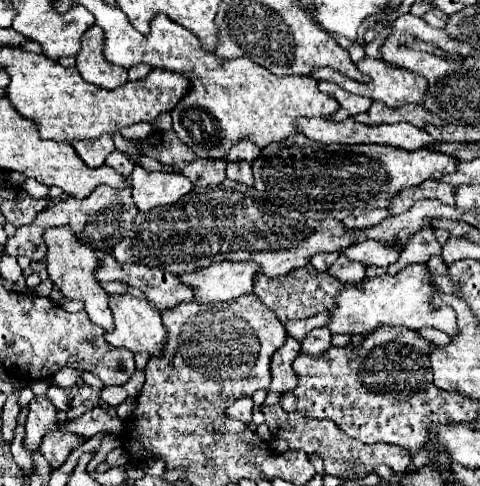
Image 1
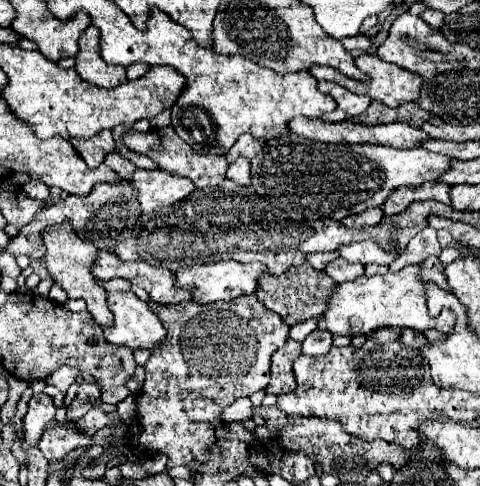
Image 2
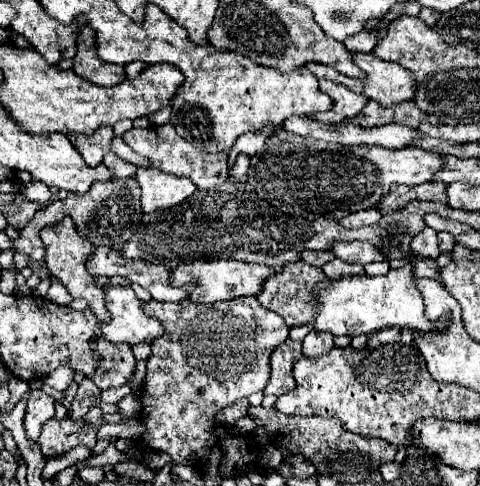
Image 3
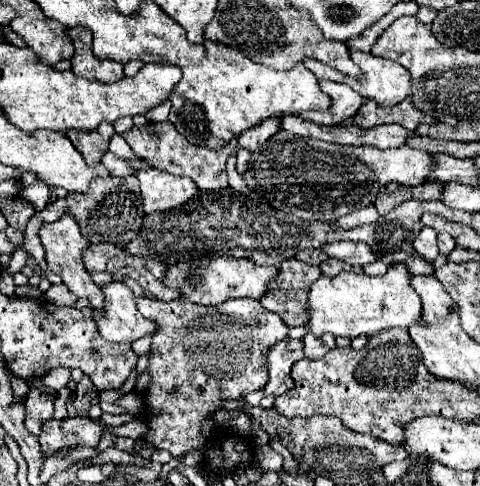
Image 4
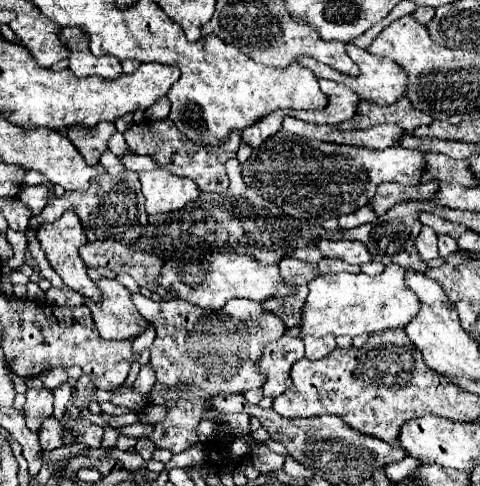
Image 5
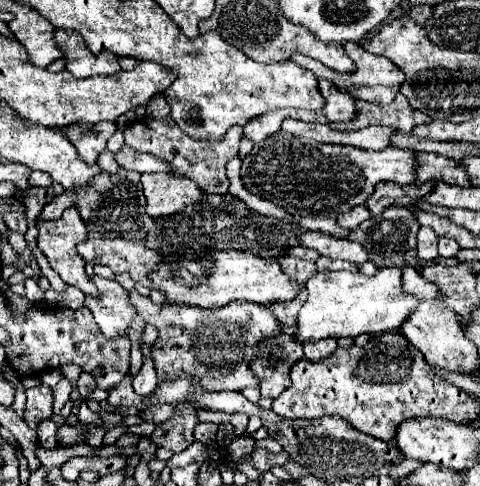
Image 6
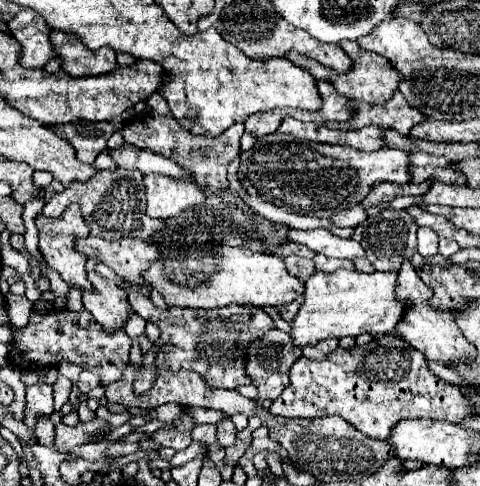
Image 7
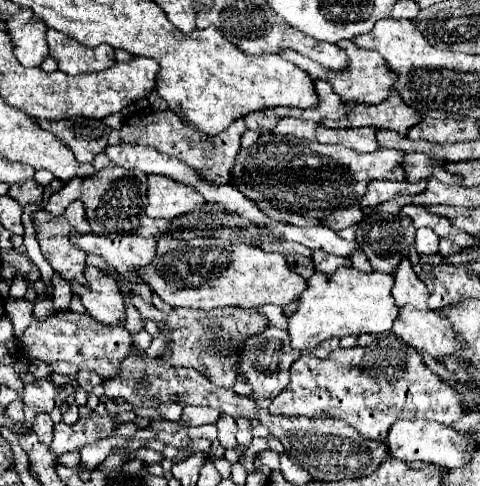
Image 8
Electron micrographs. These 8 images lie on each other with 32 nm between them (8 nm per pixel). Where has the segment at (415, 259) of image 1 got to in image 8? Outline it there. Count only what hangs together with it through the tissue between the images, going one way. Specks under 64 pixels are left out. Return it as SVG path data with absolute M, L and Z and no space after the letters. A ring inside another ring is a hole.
M432 228L416 230L416 250L420 254L438 254L438 236Z

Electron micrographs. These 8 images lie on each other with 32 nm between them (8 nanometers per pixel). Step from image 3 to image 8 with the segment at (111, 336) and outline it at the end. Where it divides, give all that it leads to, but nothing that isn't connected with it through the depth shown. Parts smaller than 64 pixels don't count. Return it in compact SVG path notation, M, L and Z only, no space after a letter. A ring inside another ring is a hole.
M86 266L86 280L86 286L70 282L72 294L82 300L92 318L106 326L116 326L126 316L118 282L94 266Z

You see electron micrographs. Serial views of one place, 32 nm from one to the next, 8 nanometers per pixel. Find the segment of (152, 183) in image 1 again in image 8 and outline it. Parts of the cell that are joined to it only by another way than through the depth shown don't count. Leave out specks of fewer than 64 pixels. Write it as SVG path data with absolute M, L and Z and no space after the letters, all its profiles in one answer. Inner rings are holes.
M148 176L148 208L146 214L150 218L176 218L184 212L194 212L204 204L202 196L198 196L190 186L174 182L166 176Z

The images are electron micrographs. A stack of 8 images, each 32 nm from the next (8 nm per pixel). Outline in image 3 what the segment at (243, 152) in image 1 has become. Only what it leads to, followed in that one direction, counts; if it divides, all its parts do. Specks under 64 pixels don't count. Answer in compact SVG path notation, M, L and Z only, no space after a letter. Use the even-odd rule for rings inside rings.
M264 128L264 132L246 132L244 136L240 136L236 140L236 144L230 148L230 154L227 158L228 167L230 168L235 163L240 152L244 152L248 156L254 156L264 146L268 136L272 136L272 128Z

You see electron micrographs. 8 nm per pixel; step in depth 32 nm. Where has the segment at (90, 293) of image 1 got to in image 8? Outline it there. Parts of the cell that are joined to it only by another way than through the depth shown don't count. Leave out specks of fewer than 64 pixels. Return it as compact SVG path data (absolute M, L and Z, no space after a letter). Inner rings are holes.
M74 200L66 208L66 212L60 214L60 216L52 216L52 212L46 212L46 210L36 210L32 214L32 224L34 224L34 230L36 230L36 238L40 242L40 250L46 256L46 260L52 264L52 268L66 280L76 280L80 284L86 284L86 280L84 280L86 254L80 248L76 248L68 238L70 230L76 230L80 234L90 232L90 224L84 218L84 204L80 204L80 200Z

